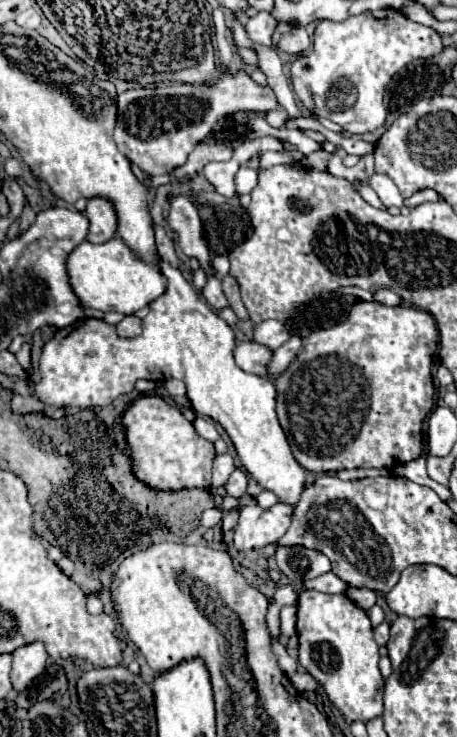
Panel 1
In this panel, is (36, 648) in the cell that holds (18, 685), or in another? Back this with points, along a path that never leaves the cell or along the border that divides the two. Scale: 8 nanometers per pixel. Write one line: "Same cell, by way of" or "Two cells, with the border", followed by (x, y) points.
Same cell, by way of (36, 668)

